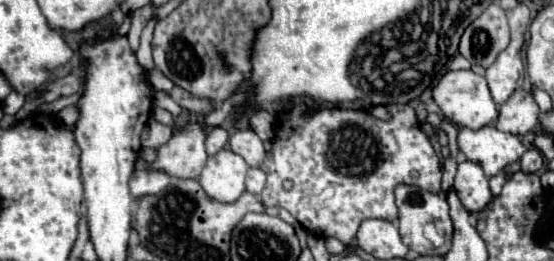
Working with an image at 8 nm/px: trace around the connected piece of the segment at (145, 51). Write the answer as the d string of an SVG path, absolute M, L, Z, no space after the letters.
M149 21L143 29L140 37L140 45L136 53L139 64L145 69L145 71L151 71L154 69L155 64L152 58L152 46L151 41L153 37L154 27L157 21Z

